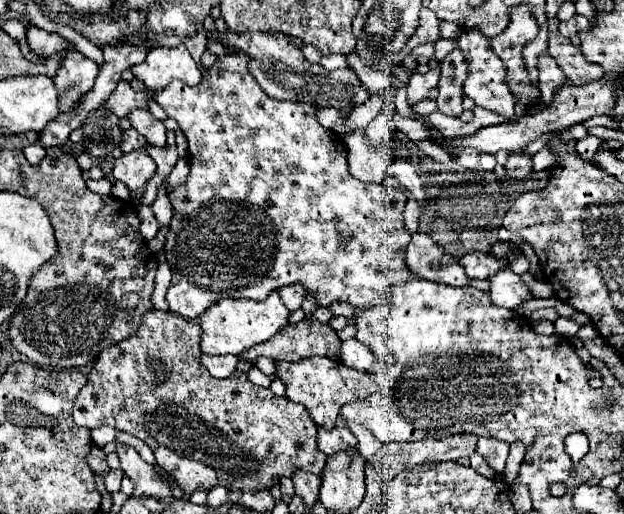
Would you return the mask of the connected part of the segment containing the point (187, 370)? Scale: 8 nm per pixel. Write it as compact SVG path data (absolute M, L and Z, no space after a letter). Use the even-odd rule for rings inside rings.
M147 311L141 317L141 327L135 335L99 353L99 359L89 373L87 385L73 401L75 425L87 429L109 425L143 439L151 447L157 465L173 475L179 487L189 495L197 489L209 491L217 485L223 485L231 491L271 489L275 481L281 477L291 479L299 469L321 475L327 455L323 455L317 447L317 425L311 421L307 409L289 401L287 397L273 395L273 391L267 387L253 385L241 371L235 371L225 379L211 377L211 373L199 365L199 337L199 323L187 321L185 317L179 317L171 311ZM149 359L161 361L171 369L167 381L149 371Z

